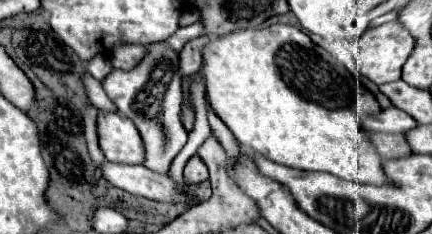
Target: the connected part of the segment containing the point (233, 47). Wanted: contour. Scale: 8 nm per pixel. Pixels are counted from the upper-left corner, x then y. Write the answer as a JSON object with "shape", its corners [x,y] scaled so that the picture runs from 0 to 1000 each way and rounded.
{"shape":[[[669,103],[623,120],[572,120],[525,154],[493,162],[465,214],[470,359],[493,479],[521,521],[553,615],[604,667],[711,735],[757,735],[794,769],[831,786],[891,786],[882,667],[868,650],[850,581],[836,564],[836,487],[873,487],[882,462],[868,410],[752,205]]]}

